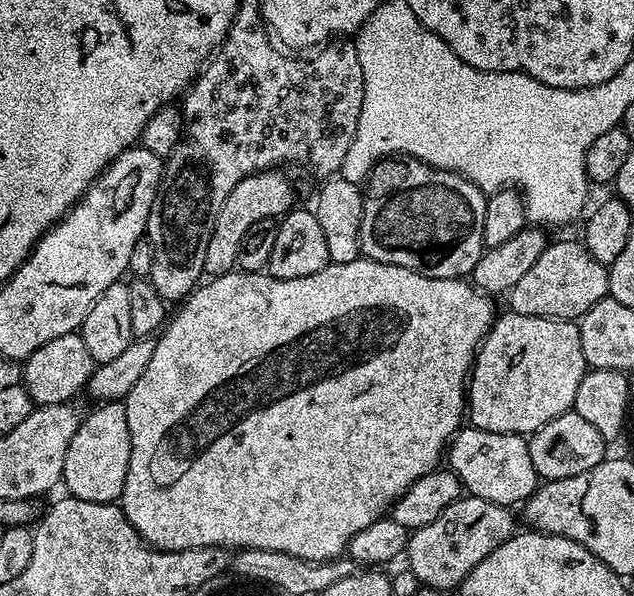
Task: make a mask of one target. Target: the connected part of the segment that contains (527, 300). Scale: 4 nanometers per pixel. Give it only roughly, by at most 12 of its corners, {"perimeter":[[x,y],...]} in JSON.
{"perimeter":[[550,243],[507,294],[519,314],[576,321],[608,296],[608,267]]}

